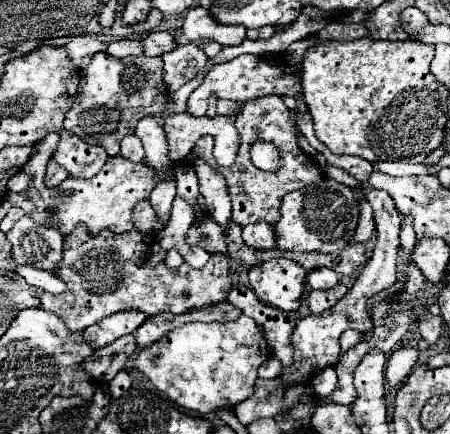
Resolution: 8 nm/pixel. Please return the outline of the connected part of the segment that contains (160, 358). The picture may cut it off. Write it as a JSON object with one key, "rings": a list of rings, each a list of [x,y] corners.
{"rings":[[[248,316],[234,322],[186,322],[152,346],[140,348],[134,358],[134,370],[144,374],[156,390],[178,406],[208,414],[218,408],[232,408],[252,396],[258,378],[256,370],[268,360],[266,346],[258,324]]]}

